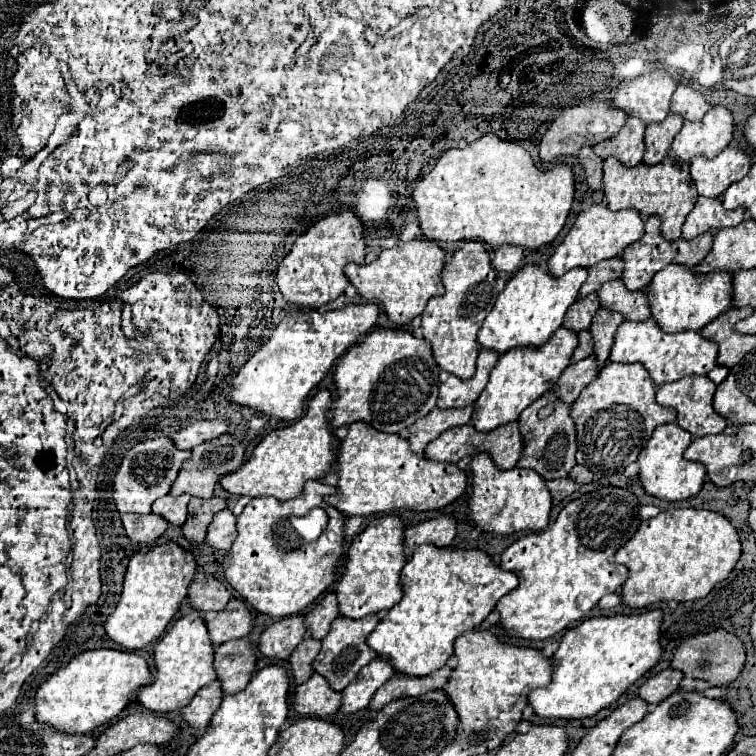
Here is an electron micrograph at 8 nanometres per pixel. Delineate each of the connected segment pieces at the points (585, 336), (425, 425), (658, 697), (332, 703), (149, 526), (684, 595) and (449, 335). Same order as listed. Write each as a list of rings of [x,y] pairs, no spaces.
[[[585,330],[585,332],[579,334],[579,346],[575,348],[571,362],[579,362],[581,358],[591,356],[591,352],[593,352],[593,336],[591,336],[589,330]]]
[[[469,404],[465,408],[433,408],[425,418],[417,420],[411,428],[409,428],[409,436],[407,440],[411,442],[413,452],[423,454],[427,444],[433,442],[441,432],[445,432],[447,428],[453,426],[463,426],[471,422],[475,404]]]
[[[667,668],[663,672],[659,672],[657,676],[649,678],[641,688],[639,688],[639,696],[643,700],[647,700],[649,704],[659,704],[665,696],[673,694],[679,684],[683,680],[683,674],[679,670],[673,670],[673,668]]]
[[[313,674],[311,680],[299,684],[293,696],[293,708],[305,716],[327,718],[341,708],[341,692],[335,692],[321,674]]]
[[[153,512],[141,514],[141,516],[121,514],[121,520],[123,520],[127,536],[133,542],[143,542],[143,544],[153,544],[169,528],[169,522],[163,516]]]
[[[679,508],[671,514],[661,512],[659,516],[645,520],[641,528],[635,532],[633,540],[629,540],[629,544],[617,550],[615,560],[629,568],[629,578],[621,590],[623,602],[631,608],[643,608],[661,600],[691,602],[691,600],[705,598],[719,582],[723,582],[729,576],[739,556],[741,556],[739,532],[723,514],[703,510],[703,508]]]
[[[477,240],[467,242],[445,264],[441,278],[447,292],[427,302],[421,320],[423,338],[431,342],[433,356],[441,370],[447,370],[463,380],[469,380],[475,374],[475,362],[481,350],[481,346],[477,344],[477,332],[499,294],[495,288],[497,272],[491,266],[491,252],[485,248],[483,242]]]

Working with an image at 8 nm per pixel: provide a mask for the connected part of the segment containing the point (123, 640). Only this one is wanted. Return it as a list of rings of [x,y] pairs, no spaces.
[[[173,540],[159,546],[153,544],[147,552],[137,552],[127,566],[121,600],[105,622],[109,638],[125,650],[141,650],[157,640],[179,610],[181,602],[187,598],[187,588],[193,582],[197,568],[199,564],[195,554],[187,552]]]

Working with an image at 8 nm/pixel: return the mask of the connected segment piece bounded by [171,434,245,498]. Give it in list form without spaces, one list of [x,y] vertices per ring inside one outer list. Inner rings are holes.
[[[221,434],[213,440],[207,440],[207,442],[199,444],[197,448],[193,448],[193,456],[189,458],[189,462],[185,462],[181,466],[181,472],[179,472],[177,480],[173,482],[171,494],[173,496],[191,494],[191,496],[199,496],[199,498],[211,498],[219,478],[229,472],[235,472],[243,464],[243,460],[245,460],[245,444],[237,436]]]

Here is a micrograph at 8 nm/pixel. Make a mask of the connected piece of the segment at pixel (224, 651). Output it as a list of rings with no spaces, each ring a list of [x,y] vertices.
[[[249,638],[229,640],[215,648],[215,670],[225,694],[241,692],[253,678],[255,668],[257,656]]]

